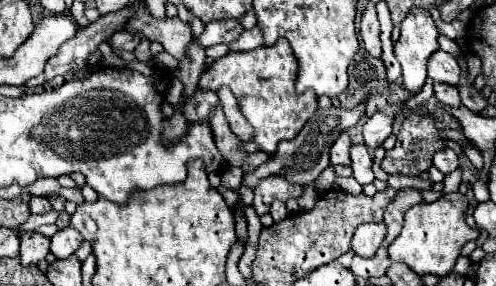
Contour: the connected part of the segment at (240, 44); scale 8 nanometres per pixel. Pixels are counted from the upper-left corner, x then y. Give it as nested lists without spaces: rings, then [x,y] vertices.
[[[252,28],[252,30],[244,30],[242,36],[230,44],[230,50],[234,52],[246,52],[252,48],[262,46],[262,30],[260,28]]]

